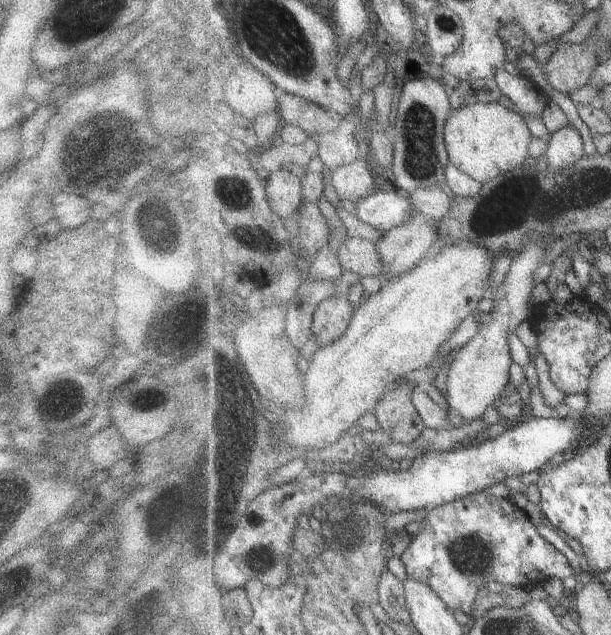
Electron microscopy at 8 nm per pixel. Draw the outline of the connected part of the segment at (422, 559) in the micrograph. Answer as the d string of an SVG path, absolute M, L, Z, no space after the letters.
M486 490L434 508L402 556L410 578L431 585L452 611L461 609L468 615L474 613L479 593L490 583L498 582L532 590L544 586L552 577L566 579L577 573L570 558L557 545L543 537L525 510L514 505L508 497L495 496Z

